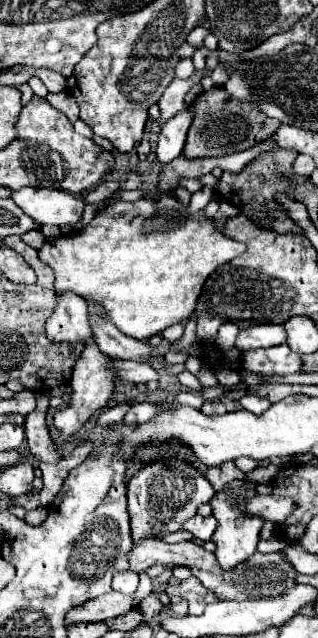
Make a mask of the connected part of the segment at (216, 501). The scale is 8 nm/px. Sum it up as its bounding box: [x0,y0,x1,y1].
[209,480,263,570]

